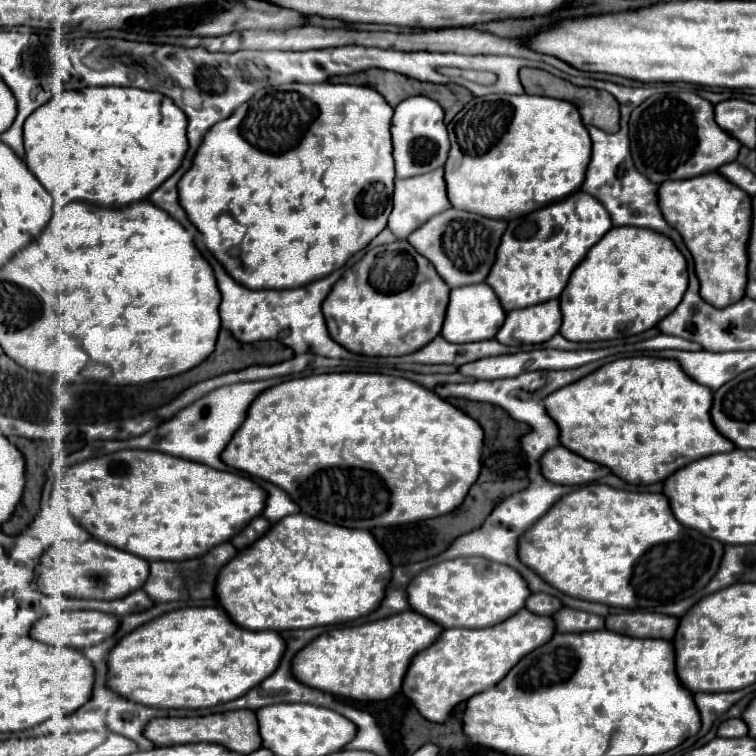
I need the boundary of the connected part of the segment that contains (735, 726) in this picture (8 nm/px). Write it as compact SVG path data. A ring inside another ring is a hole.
M740 718L724 720L718 726L718 736L722 736L722 738L740 738L740 736L746 736L746 724Z

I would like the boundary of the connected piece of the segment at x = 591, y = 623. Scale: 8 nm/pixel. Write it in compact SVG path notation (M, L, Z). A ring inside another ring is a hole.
M560 608L552 614L556 632L586 632L586 630L602 630L604 618L572 608Z

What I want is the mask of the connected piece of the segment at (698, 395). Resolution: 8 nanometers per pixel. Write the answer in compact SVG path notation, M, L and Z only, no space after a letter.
M652 356L620 358L600 366L582 380L576 380L552 392L544 398L542 404L548 416L552 416L558 424L562 446L590 462L598 462L610 468L612 474L628 484L662 482L680 466L686 466L692 460L718 452L730 452L734 448L732 442L728 442L728 438L724 438L708 418L712 392L706 386L698 386L692 378L688 378L676 360Z

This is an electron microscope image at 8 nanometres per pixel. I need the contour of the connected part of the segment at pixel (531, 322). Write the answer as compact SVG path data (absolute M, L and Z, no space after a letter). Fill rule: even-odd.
M552 300L540 306L508 312L504 326L496 334L496 340L504 342L506 346L542 344L560 330L560 324L562 324L560 302Z

